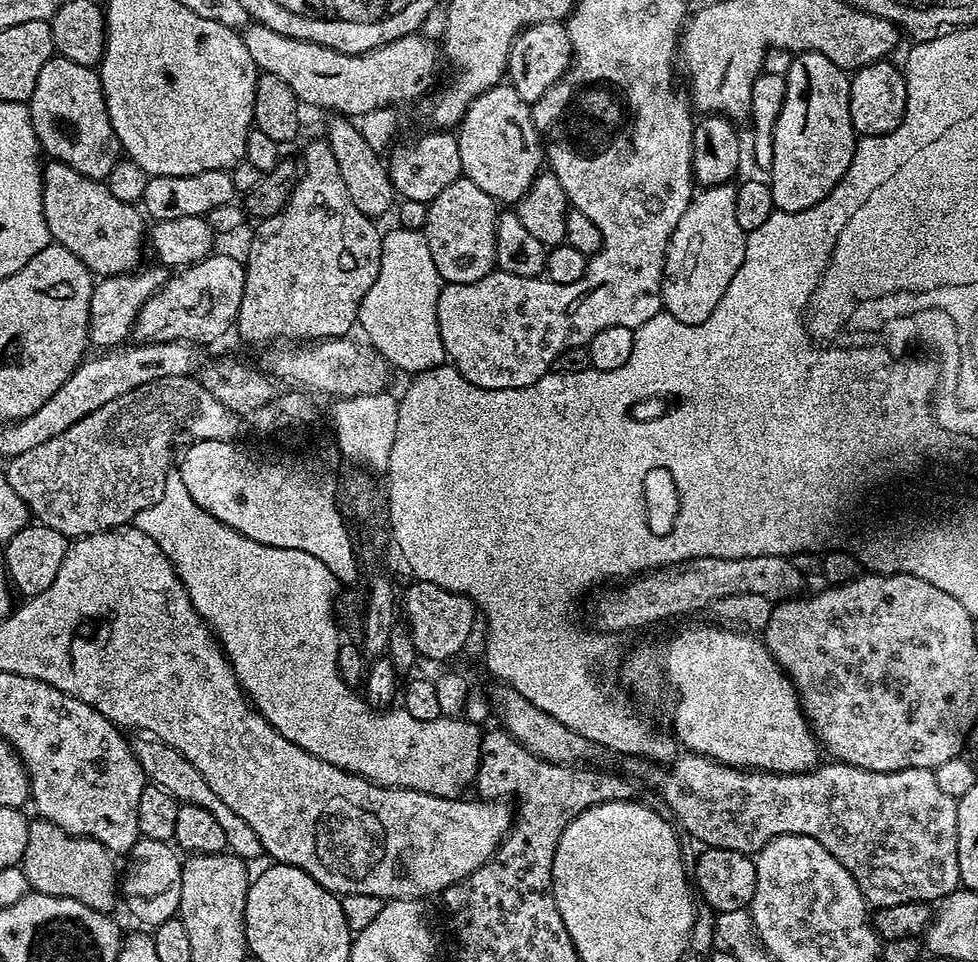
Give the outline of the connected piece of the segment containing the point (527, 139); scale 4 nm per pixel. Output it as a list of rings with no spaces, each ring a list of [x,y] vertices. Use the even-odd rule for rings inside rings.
[[[501,82],[486,90],[466,110],[463,120],[458,125],[458,154],[462,154],[462,173],[474,186],[486,190],[490,198],[504,206],[515,205],[530,190],[530,186],[540,175],[546,164],[546,148],[540,145],[541,133],[532,121],[532,109],[512,89],[511,83]]]

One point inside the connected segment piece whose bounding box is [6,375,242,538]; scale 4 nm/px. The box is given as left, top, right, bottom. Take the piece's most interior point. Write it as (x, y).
(100, 474)

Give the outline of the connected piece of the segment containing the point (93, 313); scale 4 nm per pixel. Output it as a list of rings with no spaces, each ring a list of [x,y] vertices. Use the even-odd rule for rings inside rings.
[[[151,267],[122,276],[105,276],[95,281],[88,323],[88,339],[93,349],[112,350],[123,345],[131,337],[132,328],[136,325],[142,306],[154,293],[160,291],[166,281],[166,272],[163,267]]]

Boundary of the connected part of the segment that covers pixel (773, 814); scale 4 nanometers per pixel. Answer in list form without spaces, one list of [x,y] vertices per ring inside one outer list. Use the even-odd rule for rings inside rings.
[[[680,754],[677,755],[676,759],[667,765],[666,770],[668,773],[660,780],[660,796],[664,799],[664,804],[666,807],[672,811],[671,819],[675,821],[681,829],[685,828],[690,835],[696,840],[701,840],[701,845],[707,846],[709,848],[725,848],[726,850],[734,850],[735,852],[742,852],[745,854],[756,854],[760,851],[760,848],[766,846],[768,842],[774,839],[775,836],[780,835],[805,835],[807,838],[814,838],[822,844],[833,855],[834,858],[838,860],[846,868],[846,870],[853,876],[854,882],[860,887],[861,893],[867,903],[871,905],[873,909],[877,908],[889,908],[890,906],[898,906],[899,904],[905,904],[906,902],[939,902],[944,899],[944,897],[950,895],[952,892],[957,891],[961,887],[960,875],[958,874],[958,830],[956,829],[956,805],[950,798],[946,798],[942,794],[942,790],[938,790],[938,782],[934,782],[932,777],[932,772],[926,768],[911,768],[910,770],[904,770],[902,772],[866,772],[861,770],[861,768],[850,767],[849,764],[841,764],[839,762],[828,762],[828,765],[823,768],[823,766],[817,767],[811,772],[795,772],[794,774],[786,774],[783,776],[780,772],[758,772],[755,770],[749,770],[747,768],[731,768],[725,764],[719,764],[716,760],[711,760],[709,756],[698,756],[695,754]]]

